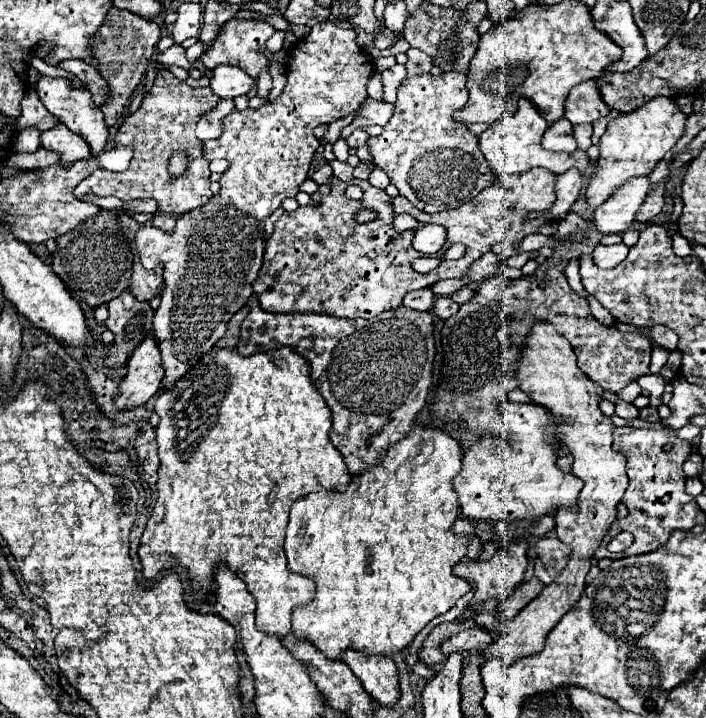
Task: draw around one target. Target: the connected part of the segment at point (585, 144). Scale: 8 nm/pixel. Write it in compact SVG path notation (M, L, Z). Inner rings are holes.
M573 125L573 135L575 135L575 141L579 145L579 149L587 151L591 147L591 125Z

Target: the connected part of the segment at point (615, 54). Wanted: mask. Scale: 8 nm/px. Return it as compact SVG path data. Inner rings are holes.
M561 1L557 5L527 5L515 17L501 25L493 25L481 35L479 49L467 71L469 101L453 113L455 121L493 123L505 113L515 113L517 99L529 99L541 117L551 125L563 117L563 103L573 89L589 79L597 79L607 65L621 59L621 47L593 25L591 13L577 1ZM511 85L511 89L507 89Z

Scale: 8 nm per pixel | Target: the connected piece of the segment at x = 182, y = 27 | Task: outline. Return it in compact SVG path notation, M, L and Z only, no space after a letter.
M181 3L177 9L177 21L173 23L173 41L181 45L185 39L197 37L201 27L201 5L199 3Z

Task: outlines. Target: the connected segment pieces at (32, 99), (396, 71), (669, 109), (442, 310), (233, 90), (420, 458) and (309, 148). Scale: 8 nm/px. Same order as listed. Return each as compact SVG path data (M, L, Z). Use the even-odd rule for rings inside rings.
M29 89L25 99L21 101L21 107L23 107L23 113L21 117L17 119L17 131L23 131L27 129L29 125L35 125L37 129L41 131L47 131L47 129L53 129L55 125L59 125L61 121L51 115L45 105L39 101L39 95L35 89Z
M395 65L387 71L381 73L381 81L383 81L383 101L393 104L396 101L397 87L399 83L407 77L407 69L405 65Z
M655 97L645 107L613 119L599 141L597 169L591 175L589 185L585 189L587 205L599 207L603 201L609 199L609 195L613 195L631 177L649 175L655 169L655 165L663 159L663 155L683 135L685 119L687 117L677 109L671 97Z
M439 297L433 305L435 309L435 315L441 317L441 319L449 319L451 315L455 315L459 311L459 305L451 301L451 297Z
M217 65L211 77L211 89L219 97L237 97L247 95L255 87L255 79L249 77L243 69L237 69L237 65Z
M415 425L405 439L401 439L397 445L391 445L389 447L387 455L381 457L381 463L379 465L367 469L361 477L353 477L353 481L349 483L349 487L347 487L345 493L327 493L327 491L309 493L307 497L301 497L299 501L293 503L293 509L289 513L287 537L285 537L287 567L289 567L291 573L305 575L305 577L311 577L315 581L315 599L309 605L299 607L293 613L293 633L295 633L295 637L299 641L301 639L311 641L325 657L335 659L335 661L341 659L341 653L347 651L347 649L361 651L363 655L385 655L385 657L389 657L393 653L399 653L399 651L407 649L411 645L411 641L415 639L415 635L431 619L435 619L437 615L443 615L451 607L455 607L457 599L461 599L471 589L471 585L465 579L453 577L451 571L461 561L465 561L465 563L475 561L481 555L481 549L483 549L481 547L481 541L471 541L467 537L457 537L457 535L451 533L451 525L459 517L459 501L457 501L457 493L451 487L451 481L455 479L455 475L461 469L461 459L463 459L461 445L457 445L455 439L451 439L445 431Z
M325 21L313 25L307 37L295 41L285 63L287 85L275 99L275 103L261 105L259 109L233 109L223 117L223 135L219 139L203 143L207 159L231 161L231 167L219 181L219 193L213 195L205 205L179 215L171 233L149 225L143 225L137 231L137 249L143 267L153 269L157 265L163 265L165 291L161 295L161 305L153 317L153 337L161 351L161 363L165 369L161 389L173 389L173 381L179 381L197 363L197 359L209 353L209 349L225 335L227 321L241 307L245 307L249 297L253 295L253 281L259 275L265 253L263 221L277 207L281 207L283 199L295 197L299 193L299 185L307 179L313 153L319 147L313 129L317 125L333 123L345 115L351 115L367 97L367 79L373 73L373 63L357 45L355 37L357 33L353 29L343 29L331 21Z

